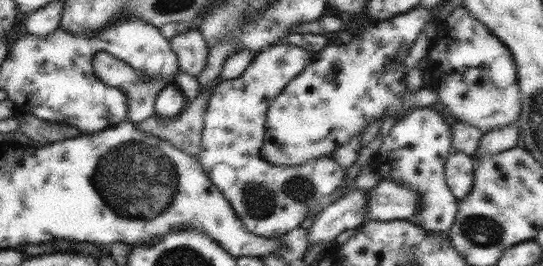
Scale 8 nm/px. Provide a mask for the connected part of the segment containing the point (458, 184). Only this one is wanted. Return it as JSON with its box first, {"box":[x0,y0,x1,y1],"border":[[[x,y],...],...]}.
{"box":[445,149,475,201],"border":[[[451,149],[445,161],[445,183],[447,183],[447,189],[457,197],[457,201],[471,191],[473,171],[475,171],[475,157],[465,155],[463,151]]]}

